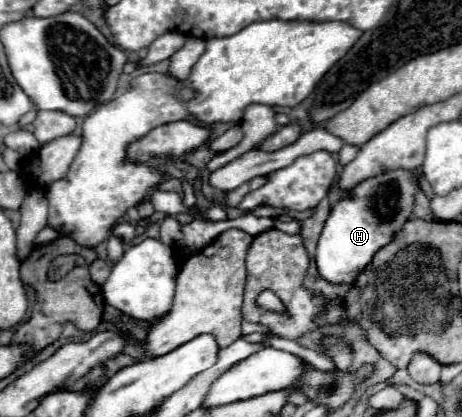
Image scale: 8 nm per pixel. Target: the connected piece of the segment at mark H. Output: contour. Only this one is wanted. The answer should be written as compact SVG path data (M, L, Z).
M400 169L366 179L364 183L356 185L346 197L342 197L330 211L330 217L326 219L316 245L314 261L320 277L328 283L352 285L364 271L364 267L372 261L374 253L390 243L400 227L410 219L416 187L418 183L414 173Z

